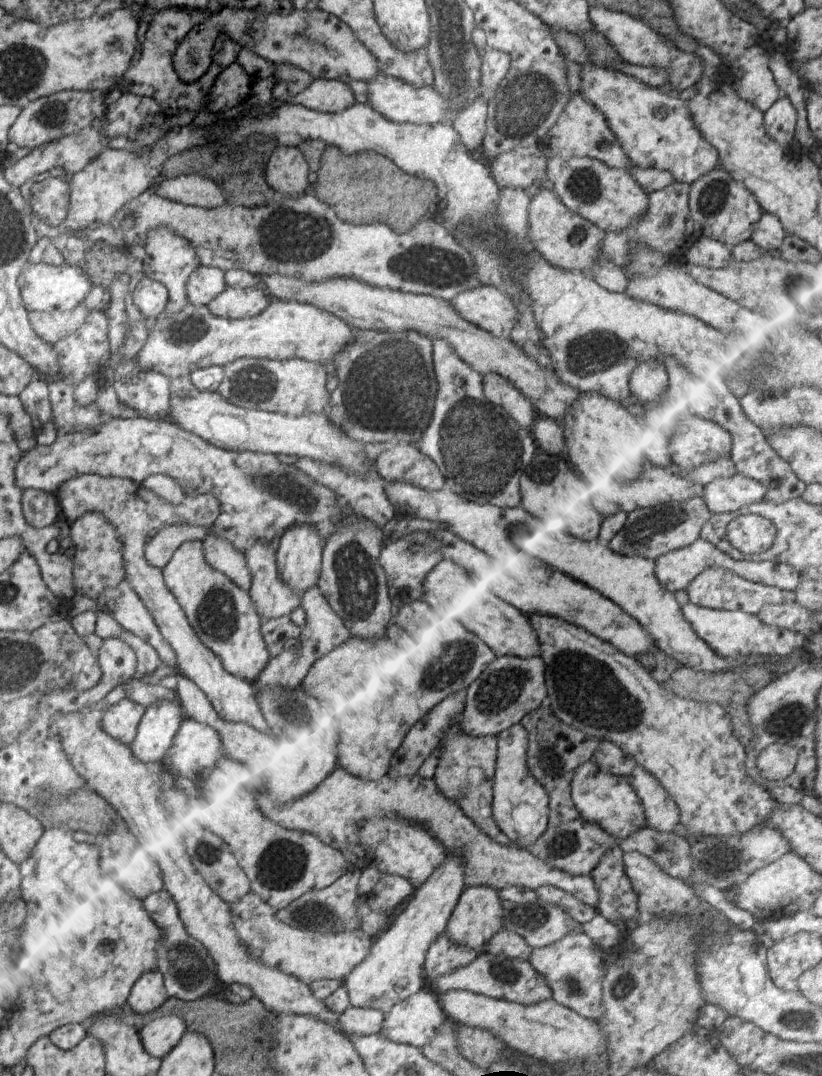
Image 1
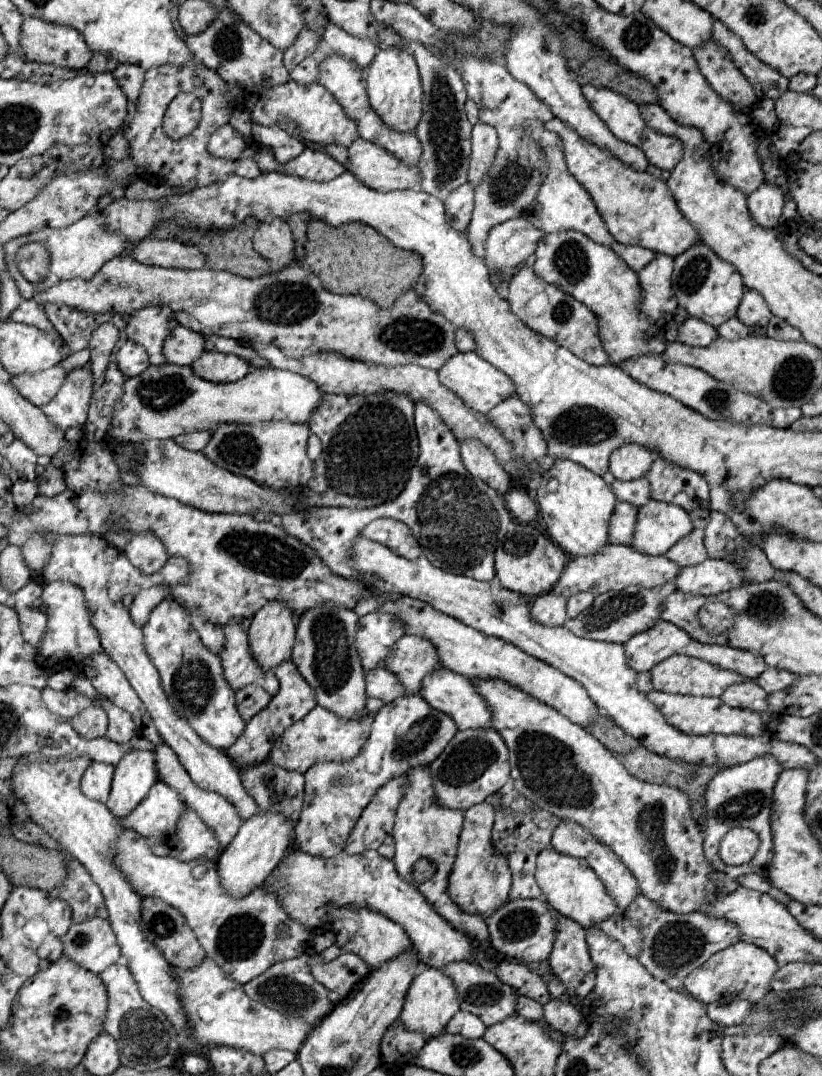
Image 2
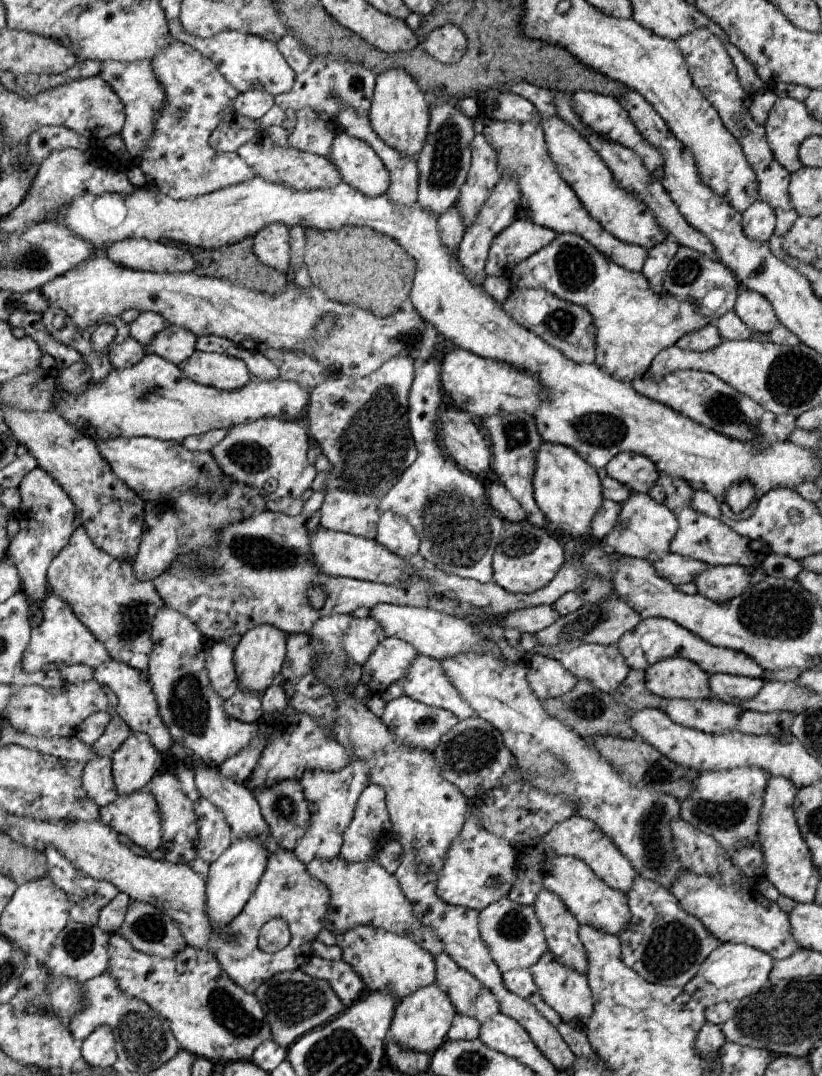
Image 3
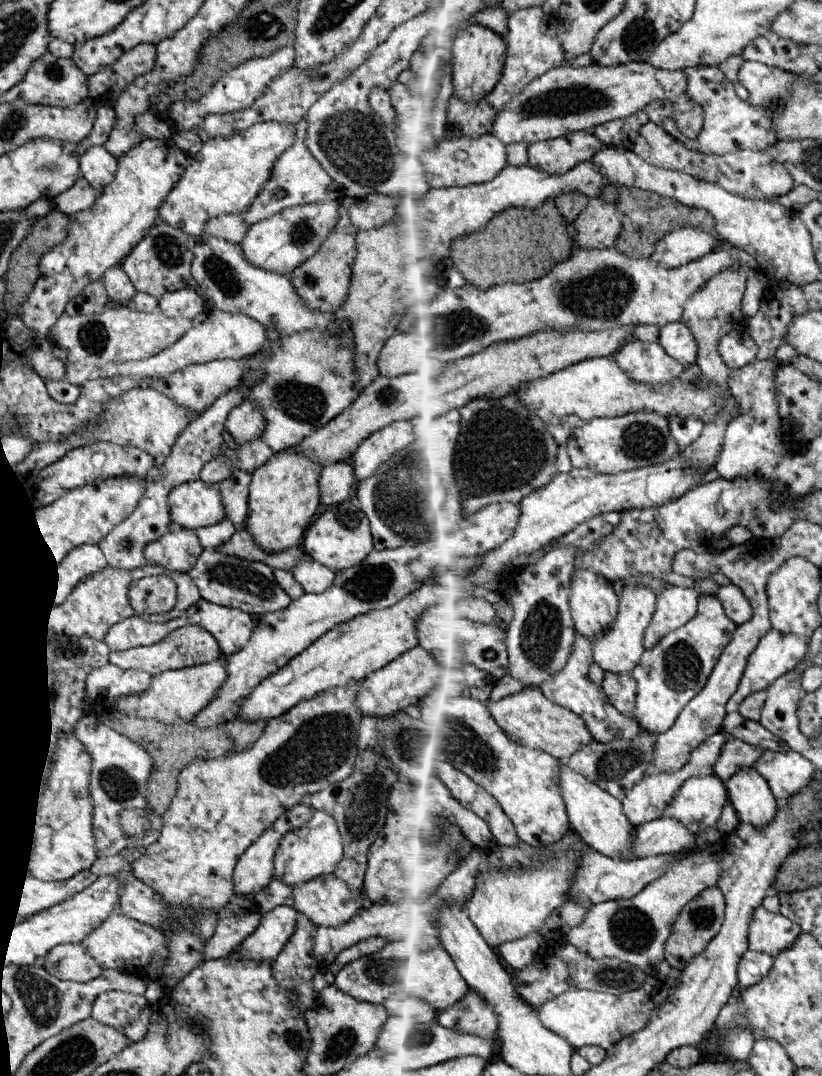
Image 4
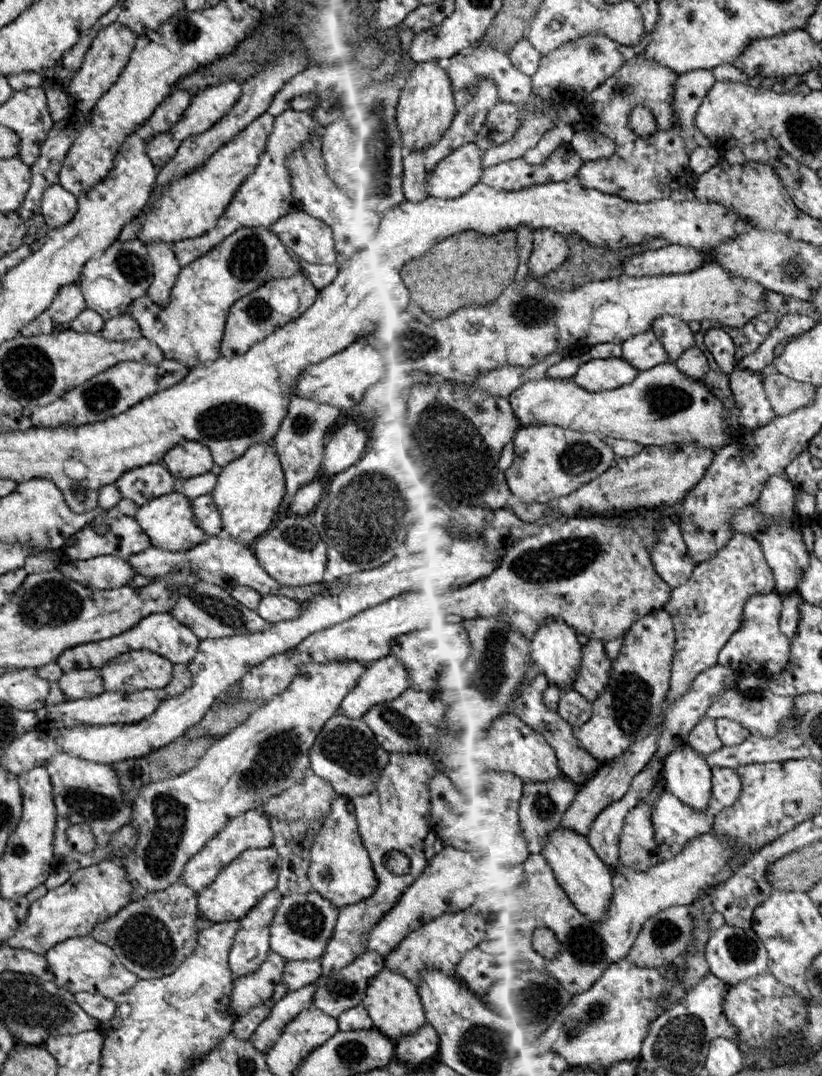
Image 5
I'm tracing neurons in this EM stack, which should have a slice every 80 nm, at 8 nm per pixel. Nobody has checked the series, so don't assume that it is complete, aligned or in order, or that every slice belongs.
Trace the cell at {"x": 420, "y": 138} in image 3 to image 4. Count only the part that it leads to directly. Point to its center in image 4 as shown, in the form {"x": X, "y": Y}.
{"x": 479, "y": 55}

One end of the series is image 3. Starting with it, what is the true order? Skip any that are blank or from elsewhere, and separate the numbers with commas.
3, 5, 2, 1, 4

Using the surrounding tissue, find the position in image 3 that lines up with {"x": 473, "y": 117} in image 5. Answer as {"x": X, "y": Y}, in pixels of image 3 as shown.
{"x": 349, "y": 111}

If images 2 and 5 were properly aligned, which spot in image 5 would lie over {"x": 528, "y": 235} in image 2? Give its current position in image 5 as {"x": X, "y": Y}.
{"x": 292, "y": 229}

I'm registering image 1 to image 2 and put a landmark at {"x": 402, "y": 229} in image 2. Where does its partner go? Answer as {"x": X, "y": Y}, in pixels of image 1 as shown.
{"x": 415, "y": 160}

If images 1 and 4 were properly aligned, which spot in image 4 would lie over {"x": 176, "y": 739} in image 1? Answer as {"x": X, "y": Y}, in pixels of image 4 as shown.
{"x": 726, "y": 794}

